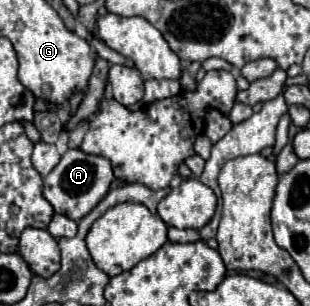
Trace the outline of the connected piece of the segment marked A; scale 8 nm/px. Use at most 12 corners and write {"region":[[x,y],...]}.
{"region":[[68,149],[44,177],[56,213],[78,221],[114,181],[104,157]]}

